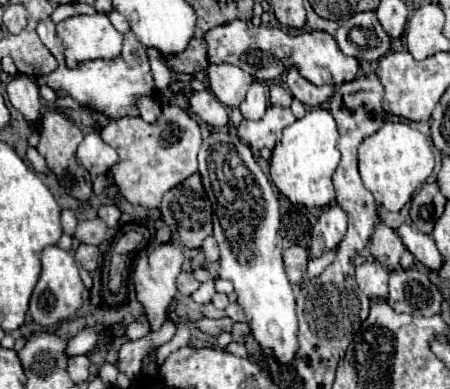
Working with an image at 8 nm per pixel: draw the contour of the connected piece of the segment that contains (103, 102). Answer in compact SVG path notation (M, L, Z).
M49 18L45 22L39 22L37 34L39 34L41 42L49 48L49 52L57 58L57 64L59 64L57 70L51 72L49 76L39 76L37 78L39 84L49 84L55 90L63 90L73 100L77 100L79 104L89 106L91 110L101 112L111 120L117 120L117 118L123 118L123 116L139 116L137 100L141 96L153 98L157 94L157 88L155 88L155 82L153 82L153 74L151 74L151 68L149 68L147 52L141 46L141 42L137 42L137 38L133 38L133 32L125 34L123 52L121 52L121 58L117 58L117 62L105 62L105 60L81 62L81 66L77 66L75 70L69 70L65 66L61 40L57 38L55 24Z

